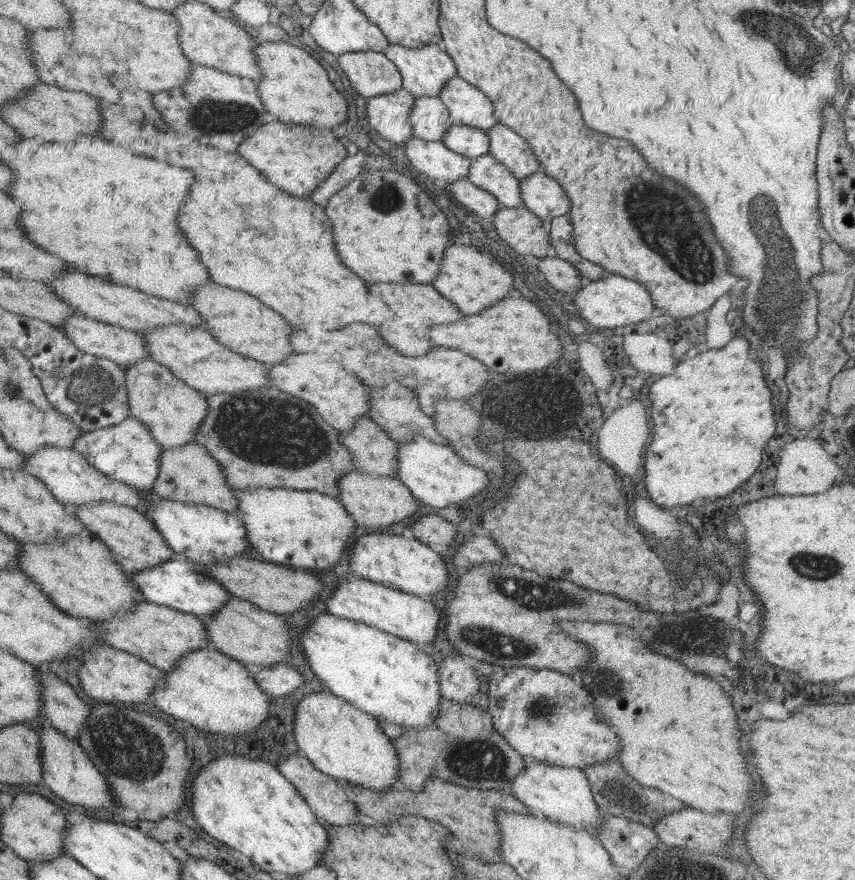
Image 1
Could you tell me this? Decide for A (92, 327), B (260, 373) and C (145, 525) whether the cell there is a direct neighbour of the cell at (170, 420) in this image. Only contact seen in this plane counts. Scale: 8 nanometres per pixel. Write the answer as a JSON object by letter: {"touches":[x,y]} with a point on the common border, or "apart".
{"A":{"touches":[135,362]},"B":{"touches":[176,376]},"C":"apart"}

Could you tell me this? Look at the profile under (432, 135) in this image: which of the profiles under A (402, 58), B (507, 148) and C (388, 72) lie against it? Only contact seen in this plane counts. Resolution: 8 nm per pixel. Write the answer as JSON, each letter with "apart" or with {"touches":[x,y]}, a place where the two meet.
{"A":{"touches":[426,95]},"B":"apart","C":"apart"}

